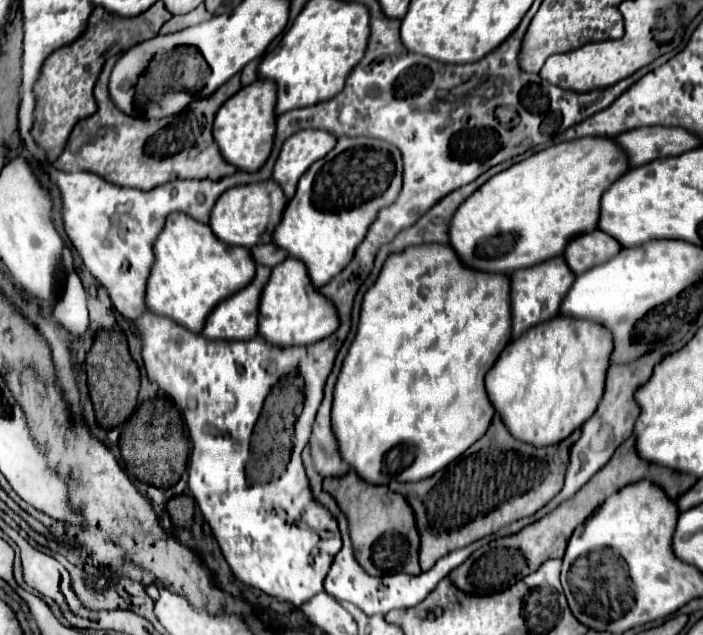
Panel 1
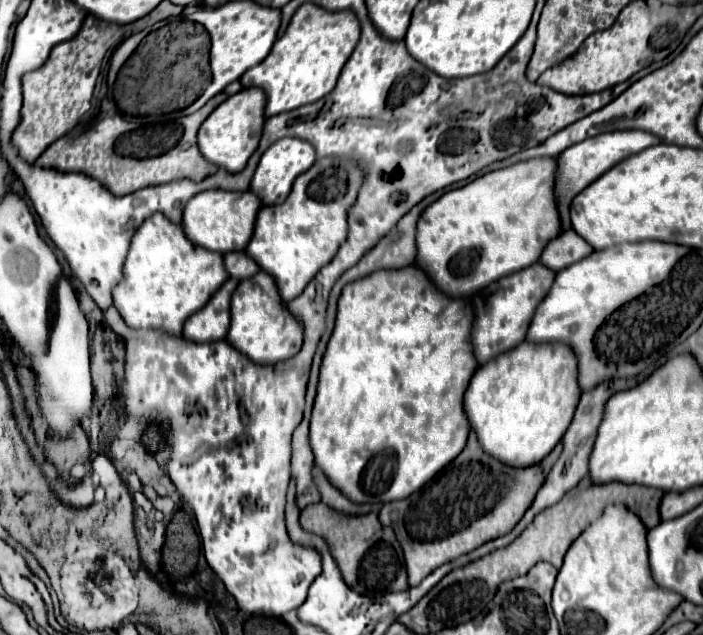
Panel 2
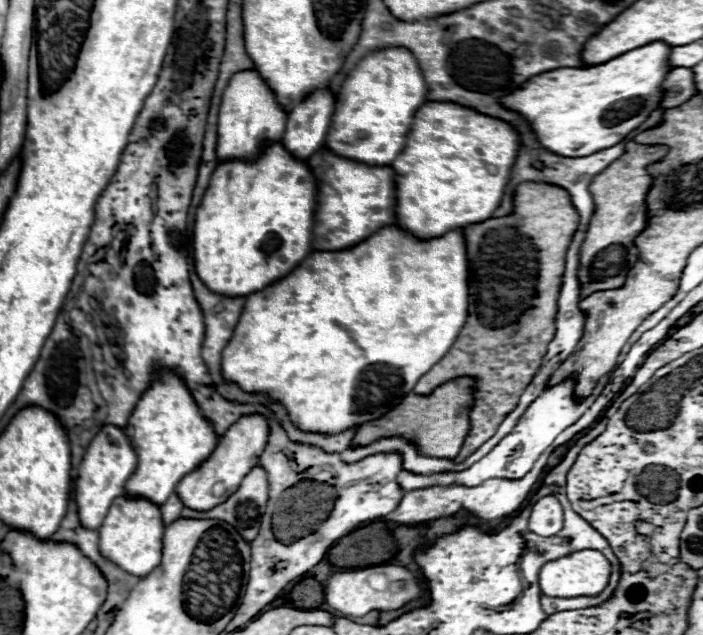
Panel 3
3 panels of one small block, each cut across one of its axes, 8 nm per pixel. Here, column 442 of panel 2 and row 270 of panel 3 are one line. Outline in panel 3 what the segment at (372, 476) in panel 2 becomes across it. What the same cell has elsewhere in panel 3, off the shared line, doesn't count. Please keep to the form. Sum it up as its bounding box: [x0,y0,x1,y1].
[220,224,468,434]

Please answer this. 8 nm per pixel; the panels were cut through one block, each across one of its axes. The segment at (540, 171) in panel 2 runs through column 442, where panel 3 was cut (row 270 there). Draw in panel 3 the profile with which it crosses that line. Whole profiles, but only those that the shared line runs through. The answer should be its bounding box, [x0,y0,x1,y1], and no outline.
[194,144,316,296]

